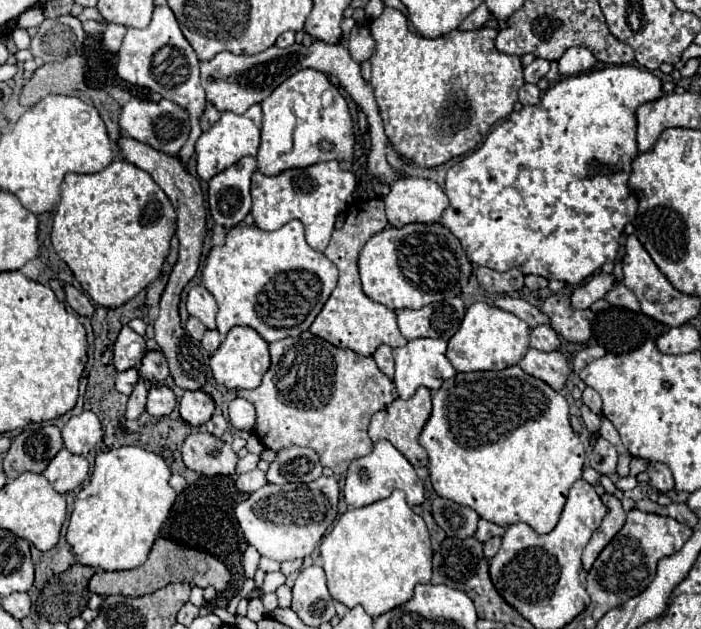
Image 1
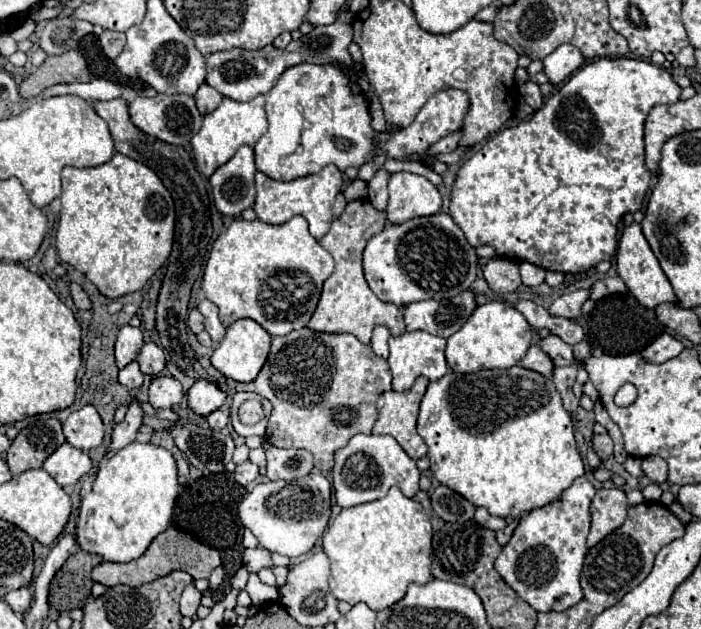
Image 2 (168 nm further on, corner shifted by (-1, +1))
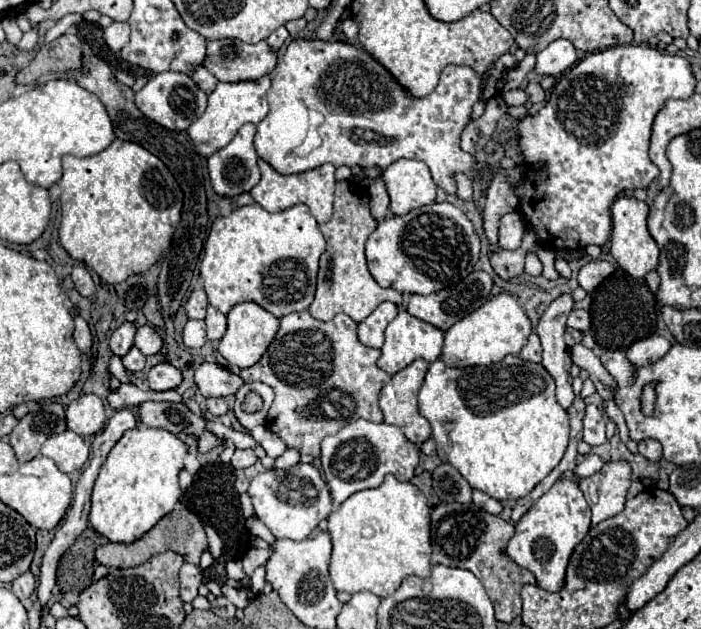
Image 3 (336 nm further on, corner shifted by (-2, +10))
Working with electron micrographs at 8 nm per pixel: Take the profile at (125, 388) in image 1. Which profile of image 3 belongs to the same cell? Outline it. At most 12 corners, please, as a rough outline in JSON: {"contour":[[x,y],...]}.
{"contour":[[131,347],[121,359],[125,369],[131,373],[143,371],[145,355]]}

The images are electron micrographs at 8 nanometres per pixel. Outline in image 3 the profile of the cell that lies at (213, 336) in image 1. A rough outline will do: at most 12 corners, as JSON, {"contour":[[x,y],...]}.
{"contour":[[189,319],[183,331],[187,347],[203,347],[205,321]]}

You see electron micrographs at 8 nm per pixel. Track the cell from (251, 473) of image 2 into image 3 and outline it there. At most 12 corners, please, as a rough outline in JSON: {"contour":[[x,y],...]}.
{"contour":[[237,449],[231,457],[235,469],[247,469],[257,461],[253,449]]}

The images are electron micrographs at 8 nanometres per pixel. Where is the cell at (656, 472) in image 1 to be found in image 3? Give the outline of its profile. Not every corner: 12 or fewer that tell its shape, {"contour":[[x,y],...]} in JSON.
{"contour":[[653,439],[639,443],[639,453],[649,461],[661,459],[661,443]]}

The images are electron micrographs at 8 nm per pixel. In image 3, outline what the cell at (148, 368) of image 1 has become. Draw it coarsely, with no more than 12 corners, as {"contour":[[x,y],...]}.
{"contour":[[151,325],[137,329],[135,347],[143,355],[157,355],[163,347]]}

